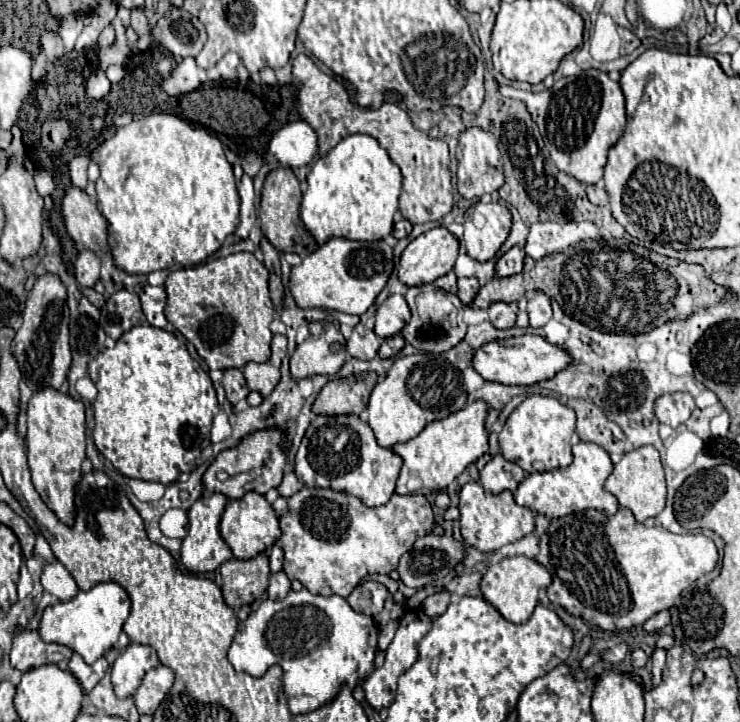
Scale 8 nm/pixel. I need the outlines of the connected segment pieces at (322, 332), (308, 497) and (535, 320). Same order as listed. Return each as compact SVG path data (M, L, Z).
M331 322L309 324L309 336L291 356L291 378L337 374L345 362L345 338Z
M303 488L289 498L289 512L279 518L279 524L281 524L281 536L275 544L285 552L285 566L283 566L285 574L291 580L299 580L313 594L323 594L323 596L339 594L347 598L351 590L365 576L373 576L373 574L385 576L391 570L395 570L399 558L407 550L411 550L419 532L421 536L427 536L433 530L435 518L433 518L433 508L423 494L411 494L411 496L393 494L387 504L377 508L367 508L361 504L359 498L349 494L323 490L323 488Z
M533 292L529 296L529 306L527 306L527 314L529 314L529 326L531 328L541 328L551 320L551 302L543 292Z

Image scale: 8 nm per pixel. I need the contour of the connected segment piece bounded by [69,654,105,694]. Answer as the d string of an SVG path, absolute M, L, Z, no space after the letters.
M73 654L71 662L69 662L69 672L79 680L81 688L85 694L89 694L93 690L93 686L103 678L105 670L97 670L95 666L89 666L79 654Z

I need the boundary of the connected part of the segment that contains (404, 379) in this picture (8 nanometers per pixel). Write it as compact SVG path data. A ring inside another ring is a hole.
M419 352L395 360L387 376L377 382L369 398L369 426L383 448L415 438L429 422L447 418L467 404L467 390L459 368L451 366L441 354Z

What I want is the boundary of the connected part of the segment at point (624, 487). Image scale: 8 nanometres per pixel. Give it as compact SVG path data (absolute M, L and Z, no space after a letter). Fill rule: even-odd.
M641 446L623 454L623 458L615 464L611 476L605 480L605 490L619 500L619 506L629 508L637 522L645 522L661 514L665 508L667 490L665 490L665 476L663 476L663 466L661 466L657 448Z

